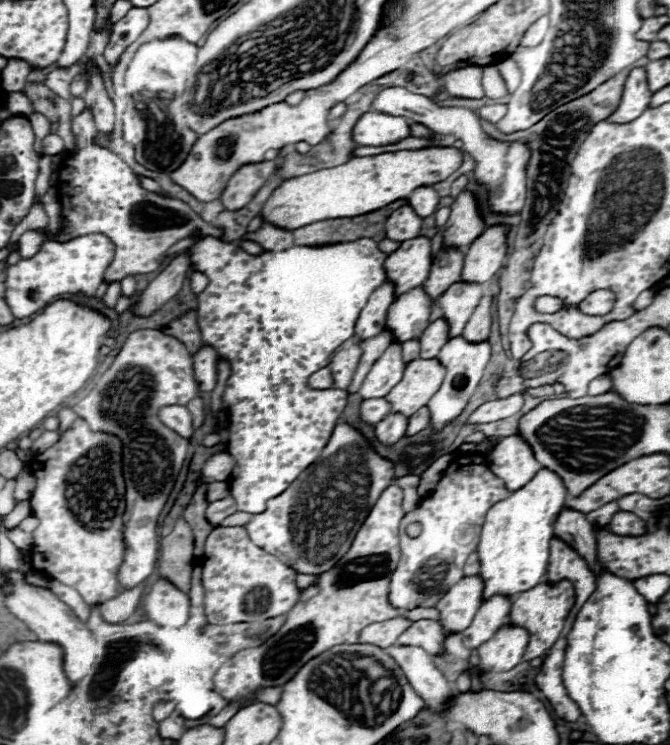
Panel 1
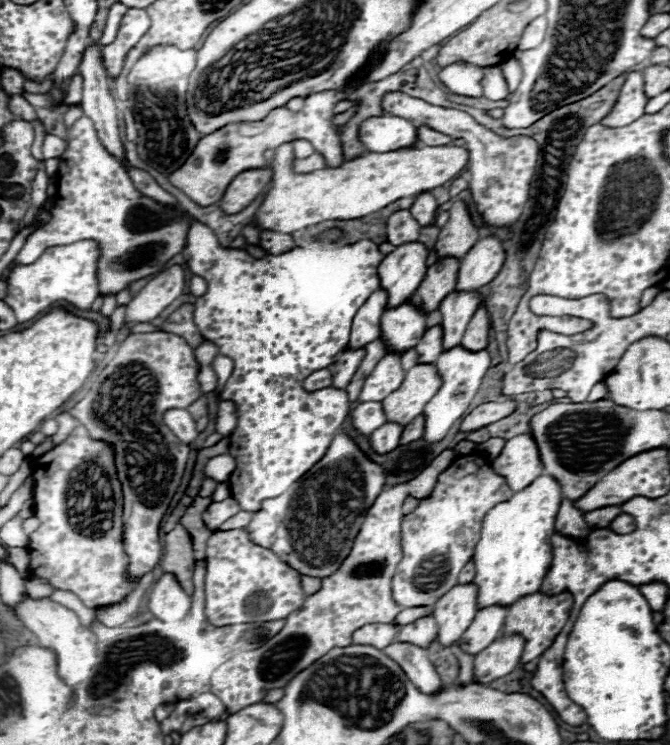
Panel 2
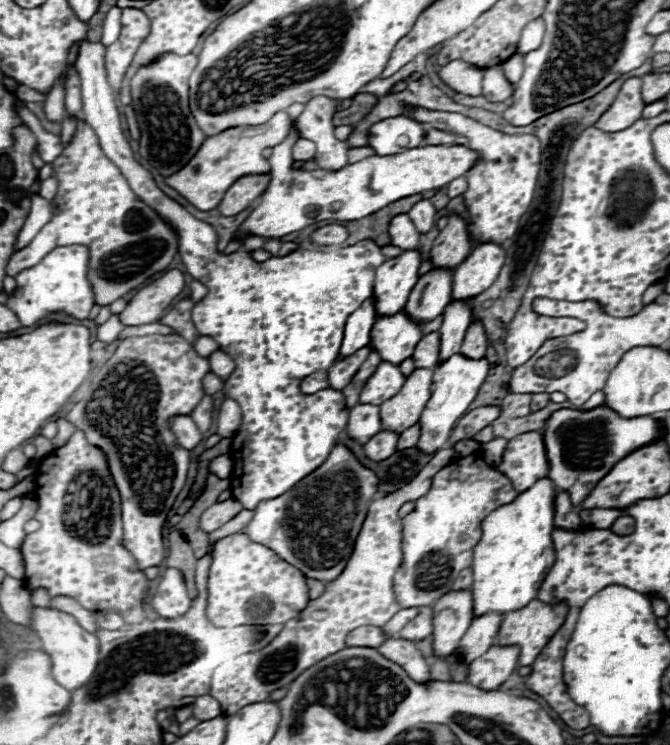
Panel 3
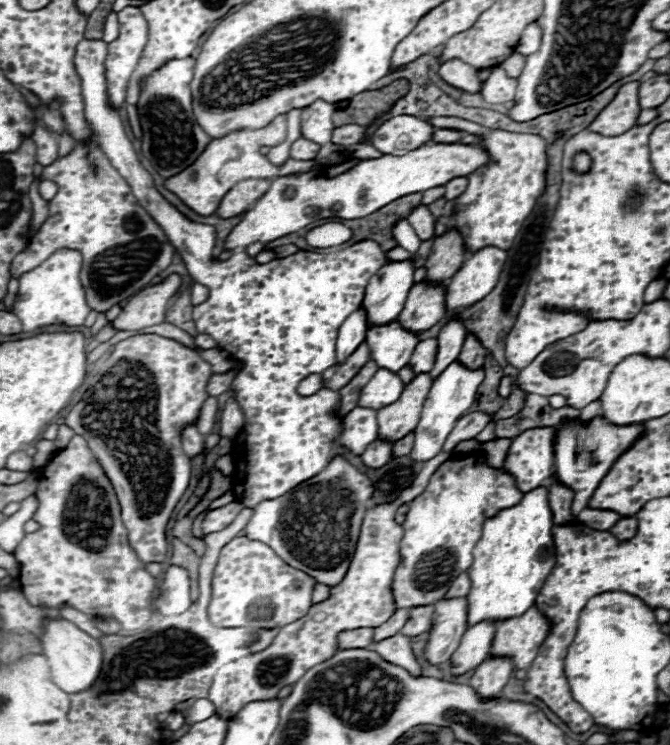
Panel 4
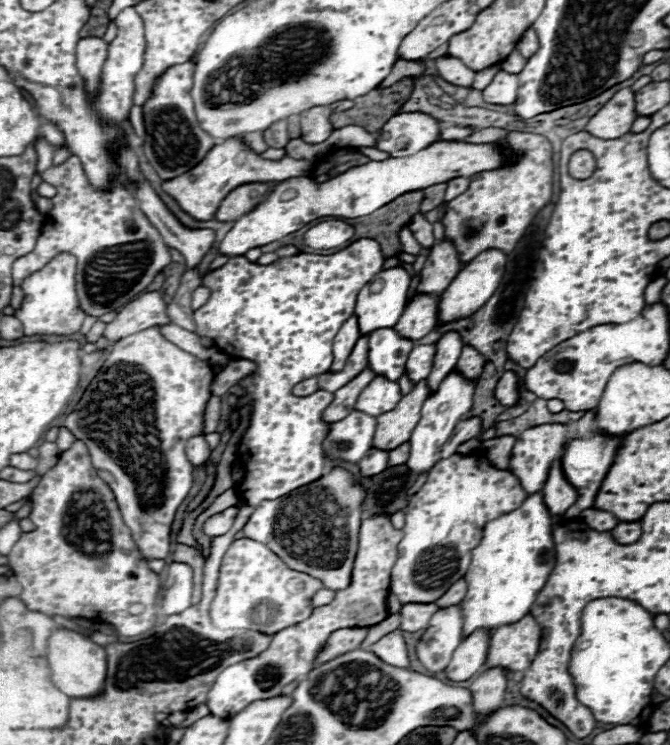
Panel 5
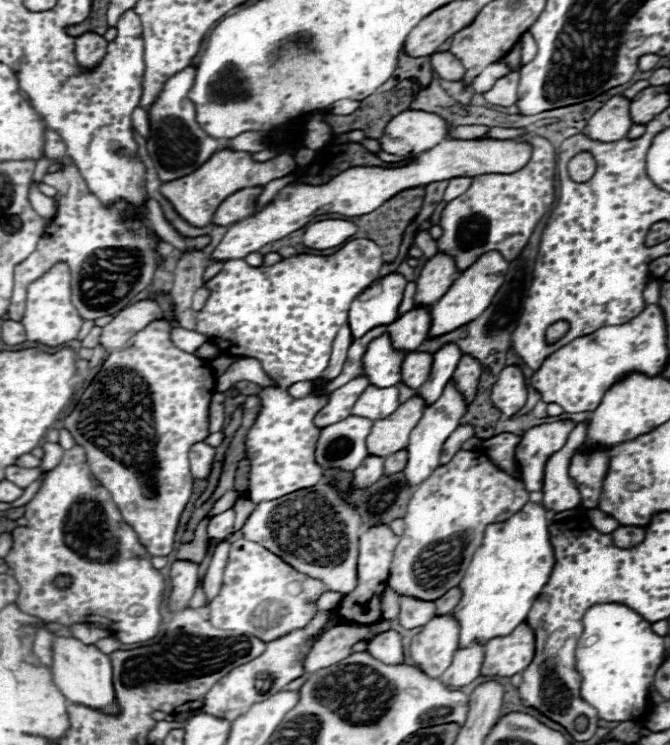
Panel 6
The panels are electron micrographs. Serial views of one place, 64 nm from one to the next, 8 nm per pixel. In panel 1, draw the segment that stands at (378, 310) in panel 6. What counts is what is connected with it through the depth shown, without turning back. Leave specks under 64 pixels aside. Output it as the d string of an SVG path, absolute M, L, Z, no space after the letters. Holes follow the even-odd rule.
M422 236L402 242L400 248L388 254L384 262L386 280L394 282L394 290L398 290L398 296L412 290L418 284L424 284L430 266L430 240Z

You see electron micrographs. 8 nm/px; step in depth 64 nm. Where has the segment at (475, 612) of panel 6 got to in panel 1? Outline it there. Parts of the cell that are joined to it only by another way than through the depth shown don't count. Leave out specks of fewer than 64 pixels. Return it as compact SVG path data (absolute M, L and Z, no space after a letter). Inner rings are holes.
M542 468L530 480L530 484L512 492L504 502L498 502L492 510L488 510L480 534L480 544L476 548L480 560L478 576L484 582L482 602L498 594L512 598L514 594L526 592L544 580L550 558L550 540L554 536L554 524L564 506L564 500L566 488L562 478L552 470Z

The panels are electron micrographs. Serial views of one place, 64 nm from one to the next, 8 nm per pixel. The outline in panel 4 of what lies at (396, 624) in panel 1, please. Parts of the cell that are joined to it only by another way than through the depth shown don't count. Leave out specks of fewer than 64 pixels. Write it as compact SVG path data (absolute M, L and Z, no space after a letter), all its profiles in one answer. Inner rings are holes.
M358 628L358 630L346 630L338 634L338 650L348 648L368 648L372 644L372 628Z

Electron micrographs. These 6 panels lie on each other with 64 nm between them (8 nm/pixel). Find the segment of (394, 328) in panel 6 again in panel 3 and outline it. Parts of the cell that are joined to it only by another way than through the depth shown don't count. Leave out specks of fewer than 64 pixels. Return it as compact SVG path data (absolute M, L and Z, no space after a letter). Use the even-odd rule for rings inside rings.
M430 270L416 282L404 306L404 312L408 314L410 320L418 324L432 322L434 318L444 314L450 302L450 292L452 292L452 272Z

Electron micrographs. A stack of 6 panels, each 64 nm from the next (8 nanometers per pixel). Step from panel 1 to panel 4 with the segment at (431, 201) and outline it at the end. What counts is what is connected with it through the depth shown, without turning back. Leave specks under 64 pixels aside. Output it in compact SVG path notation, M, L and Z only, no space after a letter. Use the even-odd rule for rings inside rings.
M418 206L410 216L408 216L408 222L410 226L414 228L416 236L424 242L424 240L430 240L434 236L434 218L432 214L428 212L426 206Z

